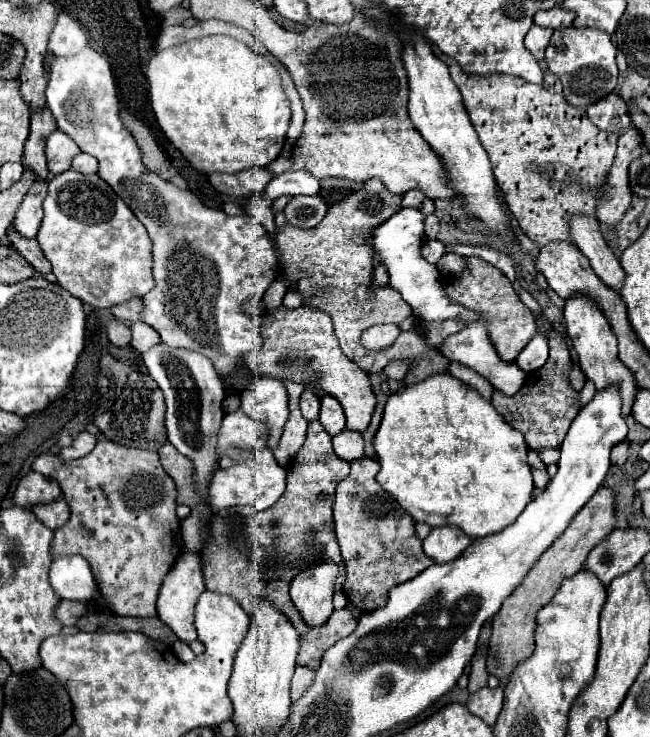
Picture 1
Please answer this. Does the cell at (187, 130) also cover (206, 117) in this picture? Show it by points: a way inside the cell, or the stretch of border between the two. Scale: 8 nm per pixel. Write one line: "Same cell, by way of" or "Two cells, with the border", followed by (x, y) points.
Same cell, by way of (199, 129)

